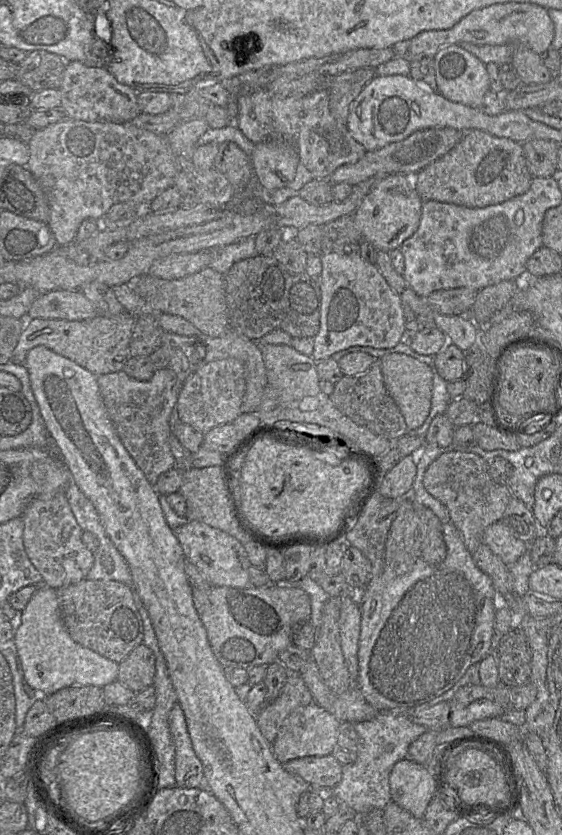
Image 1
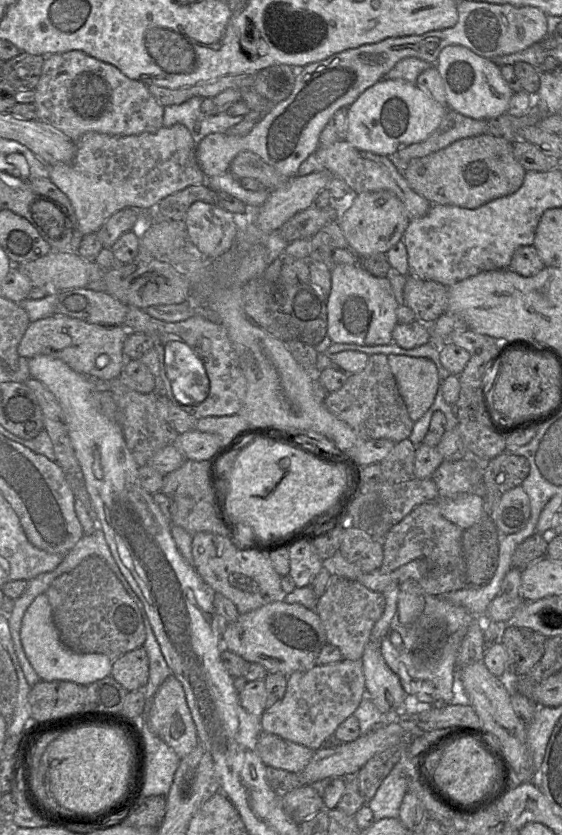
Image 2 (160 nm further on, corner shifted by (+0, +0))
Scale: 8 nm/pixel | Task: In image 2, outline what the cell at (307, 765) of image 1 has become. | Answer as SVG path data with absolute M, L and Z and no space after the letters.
M262 731L257 743L258 754L266 766L299 774L311 761L314 750Z

